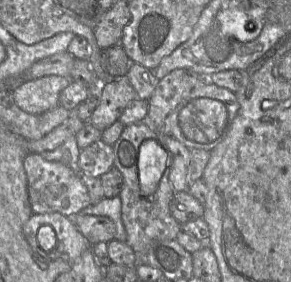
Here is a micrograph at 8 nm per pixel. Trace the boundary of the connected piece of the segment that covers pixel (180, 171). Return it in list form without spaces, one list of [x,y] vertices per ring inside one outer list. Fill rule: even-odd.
[[[160,133],[156,141],[169,152],[169,180],[173,189],[175,192],[186,191],[190,149],[169,133]]]

